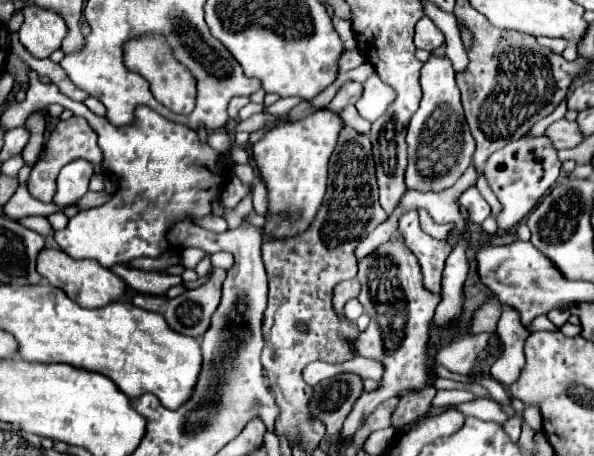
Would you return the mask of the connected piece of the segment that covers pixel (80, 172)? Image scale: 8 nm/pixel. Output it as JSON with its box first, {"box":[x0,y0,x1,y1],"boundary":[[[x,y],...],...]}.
{"box":[53,161,93,207],"boundary":[[[71,161],[65,165],[57,177],[57,191],[53,203],[59,207],[75,205],[89,187],[89,179],[93,175],[93,165],[89,161]]]}

